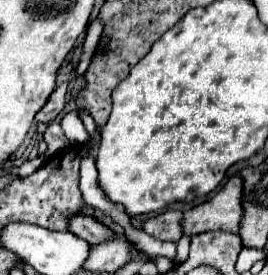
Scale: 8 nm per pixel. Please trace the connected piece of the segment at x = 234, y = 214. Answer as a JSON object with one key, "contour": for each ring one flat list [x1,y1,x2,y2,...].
{"contour":[[231,176,227,184,207,202,193,206,183,214,185,234,201,234,209,230,223,230,239,234,243,216,243,180,241,176]]}

